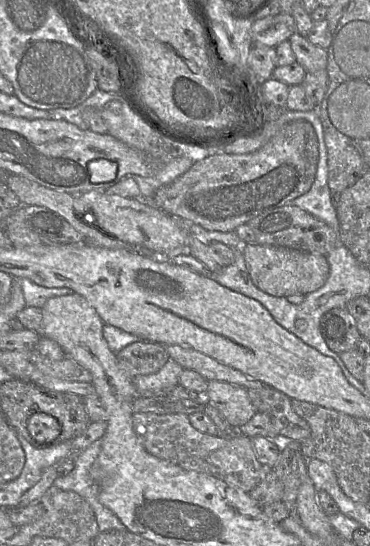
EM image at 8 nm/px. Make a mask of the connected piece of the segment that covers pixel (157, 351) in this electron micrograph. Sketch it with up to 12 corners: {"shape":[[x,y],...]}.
{"shape":[[137,341],[116,353],[130,377],[158,372],[166,346]]}

